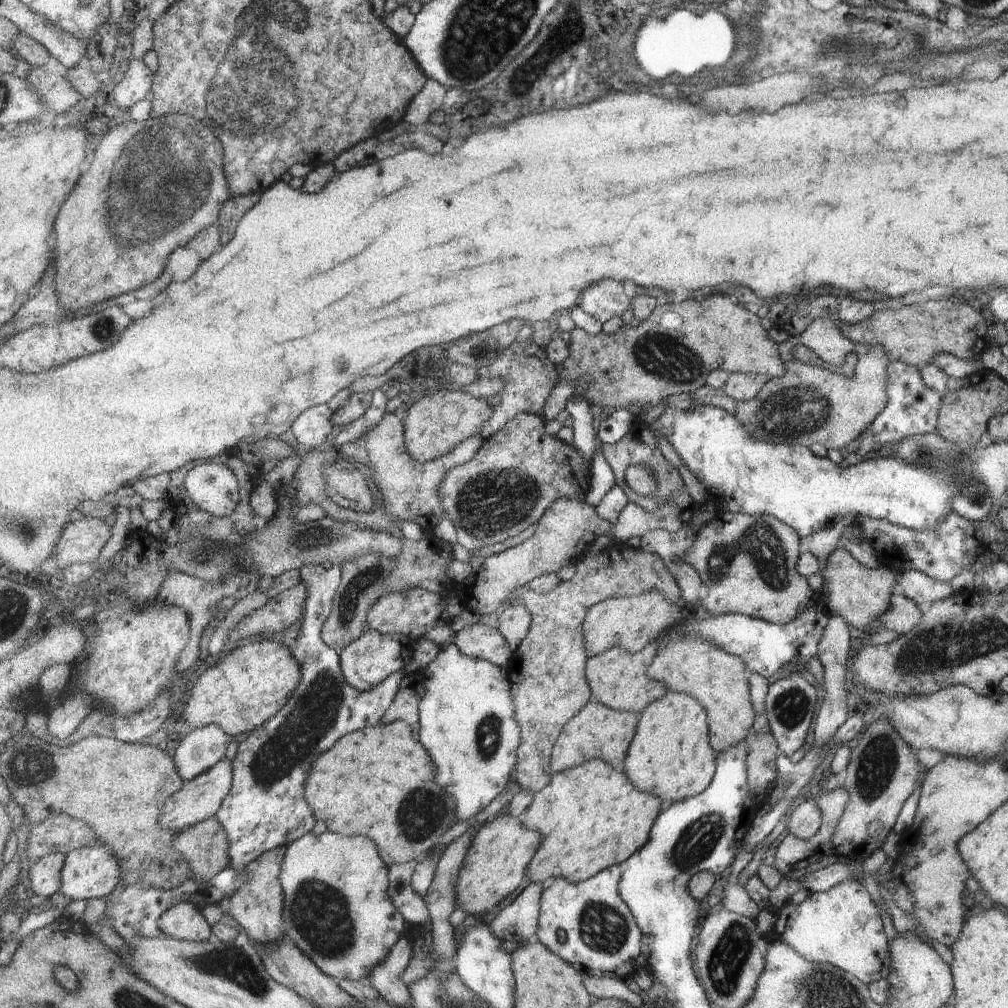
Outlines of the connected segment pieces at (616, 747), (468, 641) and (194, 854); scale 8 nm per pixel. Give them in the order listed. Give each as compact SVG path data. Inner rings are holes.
M593 698L592 702L570 721L562 731L560 740L553 750L553 768L556 773L586 764L586 760L602 758L606 762L614 762L614 766L624 764L630 744L636 736L636 728L640 724L640 714L619 711L606 706L604 702Z
M479 622L457 632L457 645L467 655L488 660L500 668L507 668L514 650L498 628Z
M218 817L174 834L174 846L190 861L194 880L212 882L232 866L231 842Z

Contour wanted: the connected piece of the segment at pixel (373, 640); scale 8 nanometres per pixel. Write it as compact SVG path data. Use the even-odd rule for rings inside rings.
M368 630L366 634L347 646L341 652L343 670L350 684L363 693L370 692L388 680L398 670L408 667L415 655L416 643L407 640L402 633L384 634L378 630Z

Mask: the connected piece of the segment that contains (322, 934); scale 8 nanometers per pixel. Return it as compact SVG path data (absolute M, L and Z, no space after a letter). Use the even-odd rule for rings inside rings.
M326 832L322 836L307 834L290 843L287 850L281 878L286 897L286 935L313 958L326 974L337 980L349 978L368 983L368 976L372 976L378 964L386 962L405 934L408 923L390 894L390 866L382 858L377 842L364 836L340 836Z

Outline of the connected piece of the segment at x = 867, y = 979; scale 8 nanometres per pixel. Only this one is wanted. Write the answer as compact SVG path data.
M844 880L830 890L809 894L800 904L784 902L773 928L806 962L838 966L868 985L887 979L890 972L889 942L880 916L864 884Z

